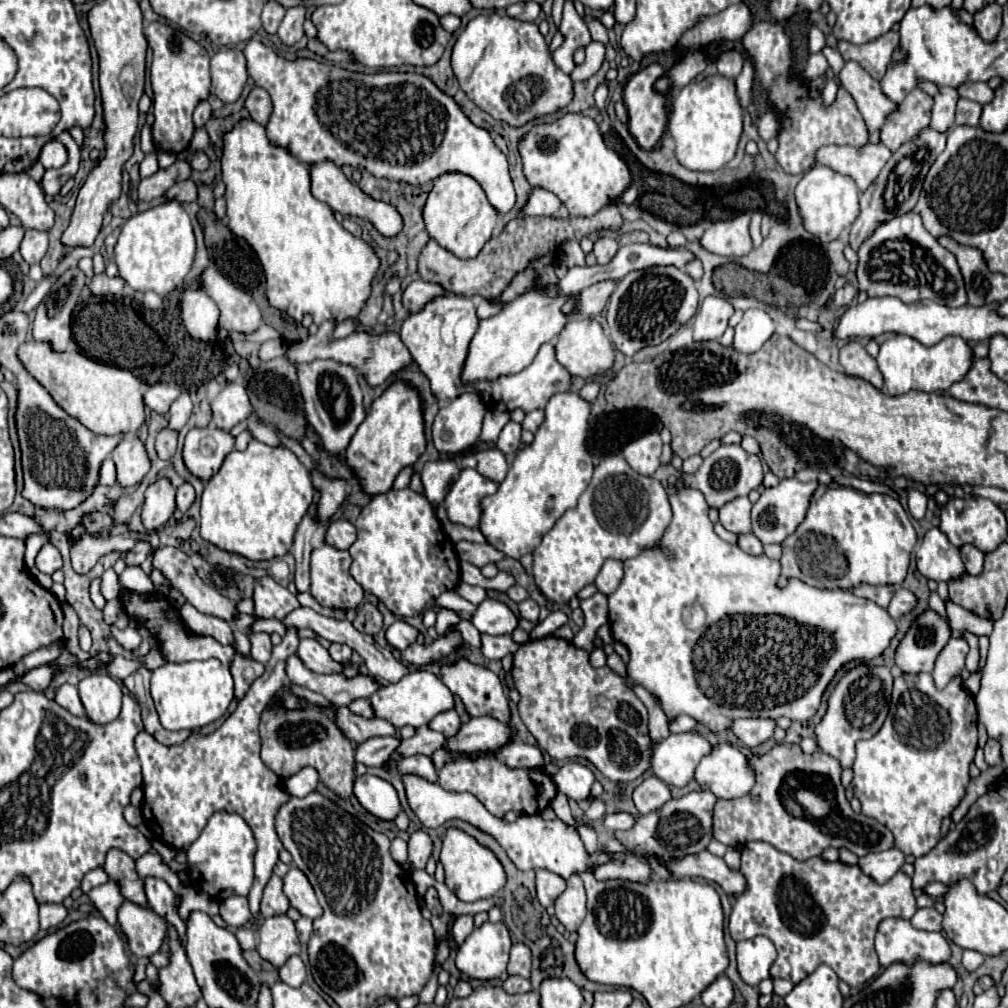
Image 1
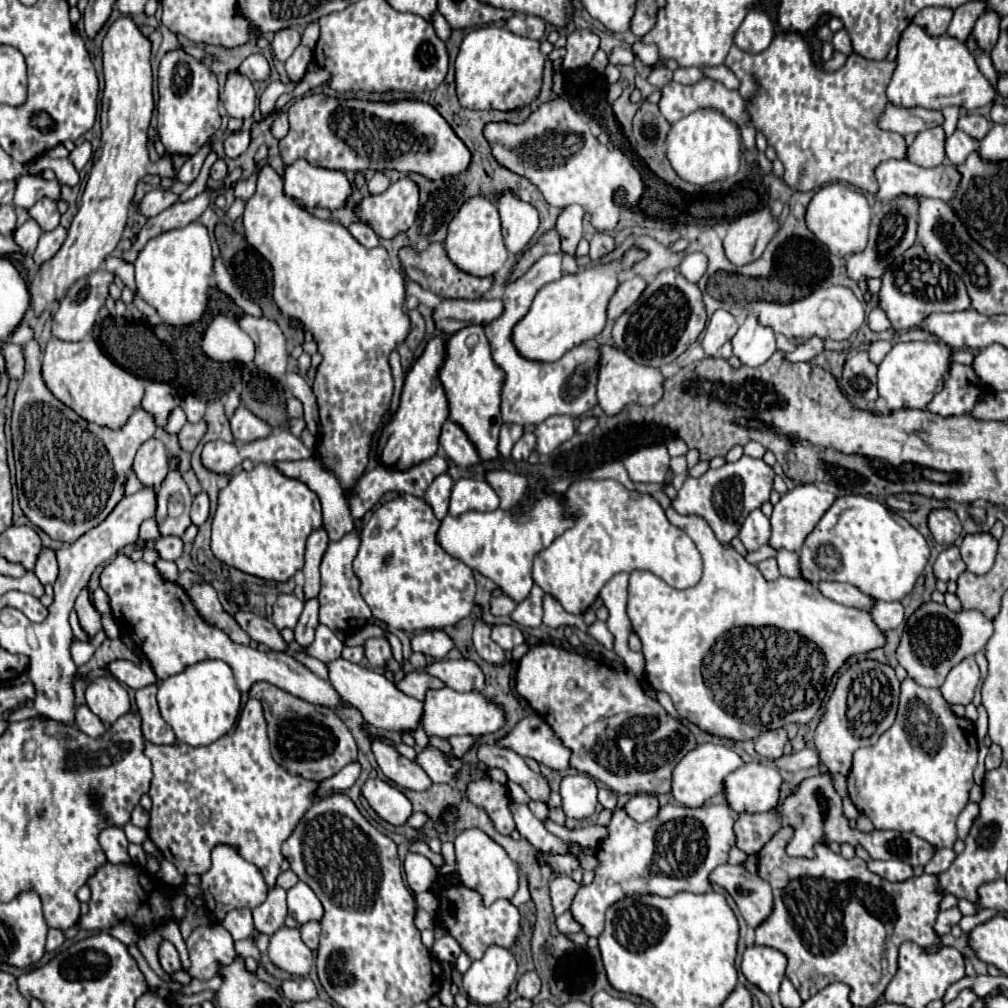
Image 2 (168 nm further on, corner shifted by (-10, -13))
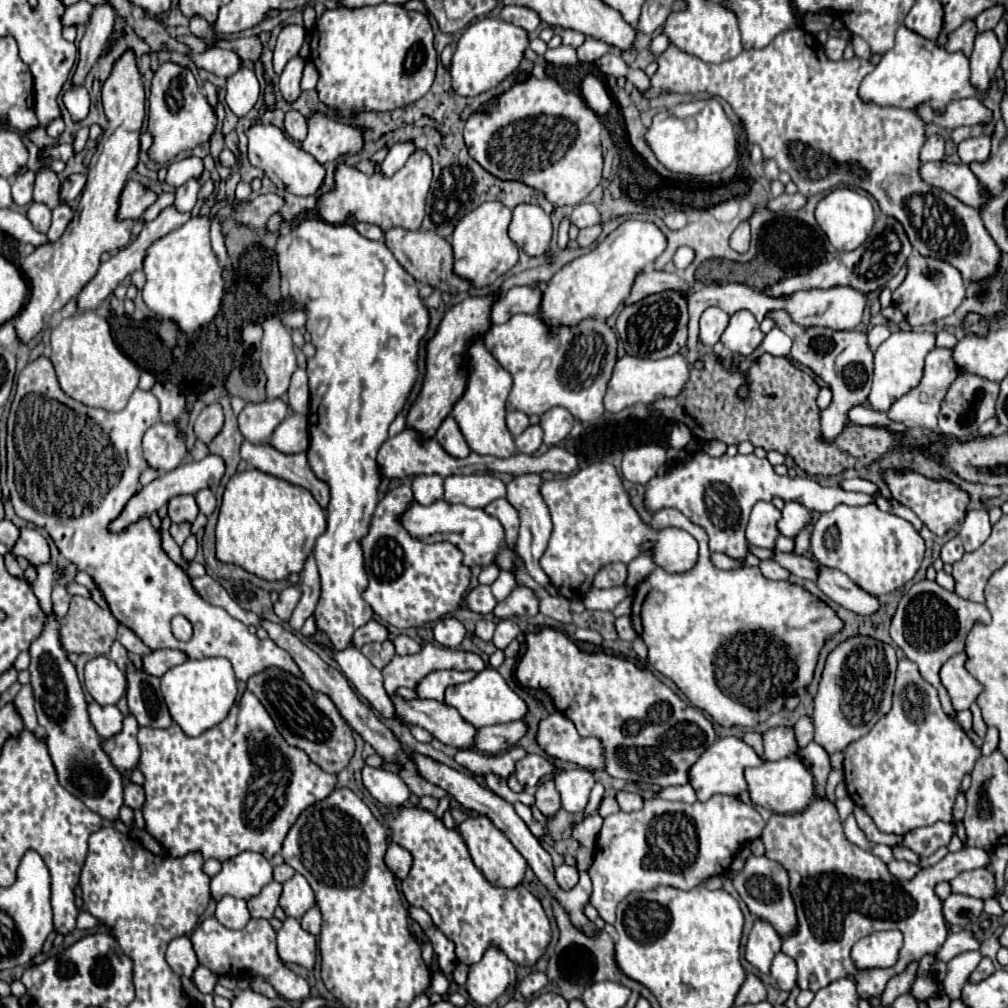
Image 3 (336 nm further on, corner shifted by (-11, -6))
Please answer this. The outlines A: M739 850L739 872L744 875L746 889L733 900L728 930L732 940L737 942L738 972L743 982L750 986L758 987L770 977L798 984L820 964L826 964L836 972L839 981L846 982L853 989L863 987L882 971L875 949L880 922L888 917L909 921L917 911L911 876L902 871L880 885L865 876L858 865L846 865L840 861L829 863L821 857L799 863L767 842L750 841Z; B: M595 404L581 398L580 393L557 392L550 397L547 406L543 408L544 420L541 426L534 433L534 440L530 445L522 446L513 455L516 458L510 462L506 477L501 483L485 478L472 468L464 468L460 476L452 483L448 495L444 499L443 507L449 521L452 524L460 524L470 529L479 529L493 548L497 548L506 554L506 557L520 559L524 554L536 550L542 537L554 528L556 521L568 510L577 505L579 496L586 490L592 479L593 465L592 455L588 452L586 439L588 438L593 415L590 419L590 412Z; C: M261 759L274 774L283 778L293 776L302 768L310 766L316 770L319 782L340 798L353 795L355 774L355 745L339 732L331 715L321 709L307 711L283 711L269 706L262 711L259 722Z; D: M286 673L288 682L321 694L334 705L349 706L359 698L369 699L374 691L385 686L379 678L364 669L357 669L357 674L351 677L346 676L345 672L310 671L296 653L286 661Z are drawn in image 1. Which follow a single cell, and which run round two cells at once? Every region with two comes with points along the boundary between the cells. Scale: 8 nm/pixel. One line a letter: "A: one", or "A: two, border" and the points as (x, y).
A: two, border (737, 943), (741, 939), (765, 935), (773, 943), (776, 951), (768, 971), (771, 976)
B: two, border (500, 483), (493, 494), (486, 495), (481, 500), (483, 512), (479, 528)
C: one
D: one

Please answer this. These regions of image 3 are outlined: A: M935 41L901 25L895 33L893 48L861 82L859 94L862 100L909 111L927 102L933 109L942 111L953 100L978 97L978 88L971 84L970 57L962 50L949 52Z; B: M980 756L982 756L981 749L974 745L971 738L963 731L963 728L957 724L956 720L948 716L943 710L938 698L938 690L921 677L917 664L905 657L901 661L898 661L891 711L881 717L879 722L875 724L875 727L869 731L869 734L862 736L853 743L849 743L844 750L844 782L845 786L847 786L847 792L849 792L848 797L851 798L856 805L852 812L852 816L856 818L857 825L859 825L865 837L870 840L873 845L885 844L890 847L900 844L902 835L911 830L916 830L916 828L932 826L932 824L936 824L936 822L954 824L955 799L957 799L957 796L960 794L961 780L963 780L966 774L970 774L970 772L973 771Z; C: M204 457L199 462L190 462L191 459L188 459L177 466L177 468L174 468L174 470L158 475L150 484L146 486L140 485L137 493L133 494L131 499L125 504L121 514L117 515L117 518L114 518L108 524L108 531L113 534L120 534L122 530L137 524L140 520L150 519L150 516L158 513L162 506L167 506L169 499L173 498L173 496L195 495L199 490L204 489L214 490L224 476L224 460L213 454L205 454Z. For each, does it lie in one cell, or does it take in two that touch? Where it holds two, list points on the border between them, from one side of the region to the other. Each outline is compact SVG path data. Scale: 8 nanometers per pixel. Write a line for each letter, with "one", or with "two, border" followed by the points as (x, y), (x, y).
A: one
B: two, border (856, 806), (858, 805), (881, 831), (901, 835)
C: one

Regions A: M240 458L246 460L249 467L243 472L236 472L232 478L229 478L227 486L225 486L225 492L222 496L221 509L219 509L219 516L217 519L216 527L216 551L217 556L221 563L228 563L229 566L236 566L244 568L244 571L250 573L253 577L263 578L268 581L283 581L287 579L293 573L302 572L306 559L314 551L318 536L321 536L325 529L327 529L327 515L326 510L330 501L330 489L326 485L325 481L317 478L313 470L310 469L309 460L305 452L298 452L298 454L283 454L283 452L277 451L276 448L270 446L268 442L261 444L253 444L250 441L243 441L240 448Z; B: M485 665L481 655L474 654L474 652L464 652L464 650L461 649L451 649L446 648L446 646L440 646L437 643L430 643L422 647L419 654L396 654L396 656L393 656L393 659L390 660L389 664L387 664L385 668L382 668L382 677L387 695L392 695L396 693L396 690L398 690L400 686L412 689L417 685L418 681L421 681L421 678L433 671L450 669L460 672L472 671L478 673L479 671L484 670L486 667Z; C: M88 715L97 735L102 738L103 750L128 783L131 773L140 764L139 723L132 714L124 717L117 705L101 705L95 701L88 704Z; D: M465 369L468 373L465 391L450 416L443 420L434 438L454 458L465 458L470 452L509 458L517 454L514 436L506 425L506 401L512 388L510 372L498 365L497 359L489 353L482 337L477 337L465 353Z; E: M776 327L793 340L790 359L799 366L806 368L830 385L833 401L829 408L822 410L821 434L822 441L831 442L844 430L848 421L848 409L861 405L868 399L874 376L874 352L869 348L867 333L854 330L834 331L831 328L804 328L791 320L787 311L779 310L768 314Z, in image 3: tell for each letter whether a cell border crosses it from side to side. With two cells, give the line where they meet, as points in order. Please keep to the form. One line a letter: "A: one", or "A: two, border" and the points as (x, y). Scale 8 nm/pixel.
A: two, border (249, 466), (302, 485), (325, 510)
B: one
C: two, border (124, 717), (119, 731), (102, 739)
D: two, border (450, 416), (456, 422), (466, 443), (472, 450)
E: one

